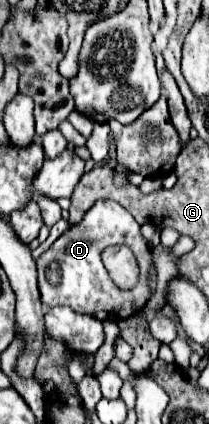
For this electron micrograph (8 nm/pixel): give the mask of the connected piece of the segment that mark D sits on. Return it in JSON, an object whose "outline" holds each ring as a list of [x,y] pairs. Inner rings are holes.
{"outline":[[[98,201],[94,207],[84,215],[82,223],[72,225],[64,235],[60,235],[52,247],[42,253],[36,261],[38,265],[38,289],[42,295],[42,303],[48,307],[54,305],[68,305],[76,313],[92,315],[100,321],[118,323],[136,315],[146,301],[150,299],[148,287],[148,269],[152,263],[152,251],[148,249],[146,241],[140,235],[140,225],[136,219],[122,209],[120,203],[114,201]],[[108,245],[128,245],[138,261],[140,279],[134,289],[120,289],[108,275],[106,267],[100,261],[100,253]]]}

